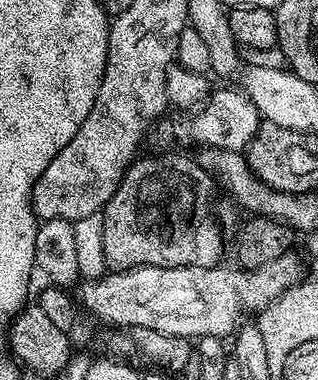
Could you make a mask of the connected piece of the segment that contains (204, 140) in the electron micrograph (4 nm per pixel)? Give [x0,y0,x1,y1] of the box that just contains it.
[155,87,263,153]

